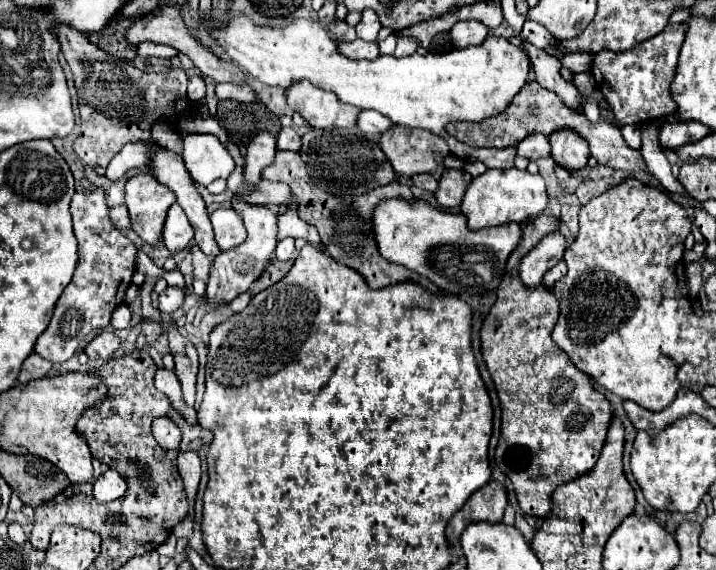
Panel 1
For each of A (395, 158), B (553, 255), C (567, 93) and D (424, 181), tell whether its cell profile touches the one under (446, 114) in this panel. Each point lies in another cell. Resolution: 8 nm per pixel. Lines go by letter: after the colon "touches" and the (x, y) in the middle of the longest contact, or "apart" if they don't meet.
A: touches (418, 128)
B: apart
C: touches (528, 57)
D: apart

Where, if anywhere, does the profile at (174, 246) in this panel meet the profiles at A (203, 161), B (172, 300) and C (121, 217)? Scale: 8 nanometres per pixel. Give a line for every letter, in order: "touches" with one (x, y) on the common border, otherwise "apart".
A: apart
B: apart
C: apart

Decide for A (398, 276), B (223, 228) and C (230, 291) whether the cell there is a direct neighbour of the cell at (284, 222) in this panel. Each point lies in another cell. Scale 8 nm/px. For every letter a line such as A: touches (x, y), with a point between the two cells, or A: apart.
A: touches (310, 224)
B: apart
C: touches (276, 226)

